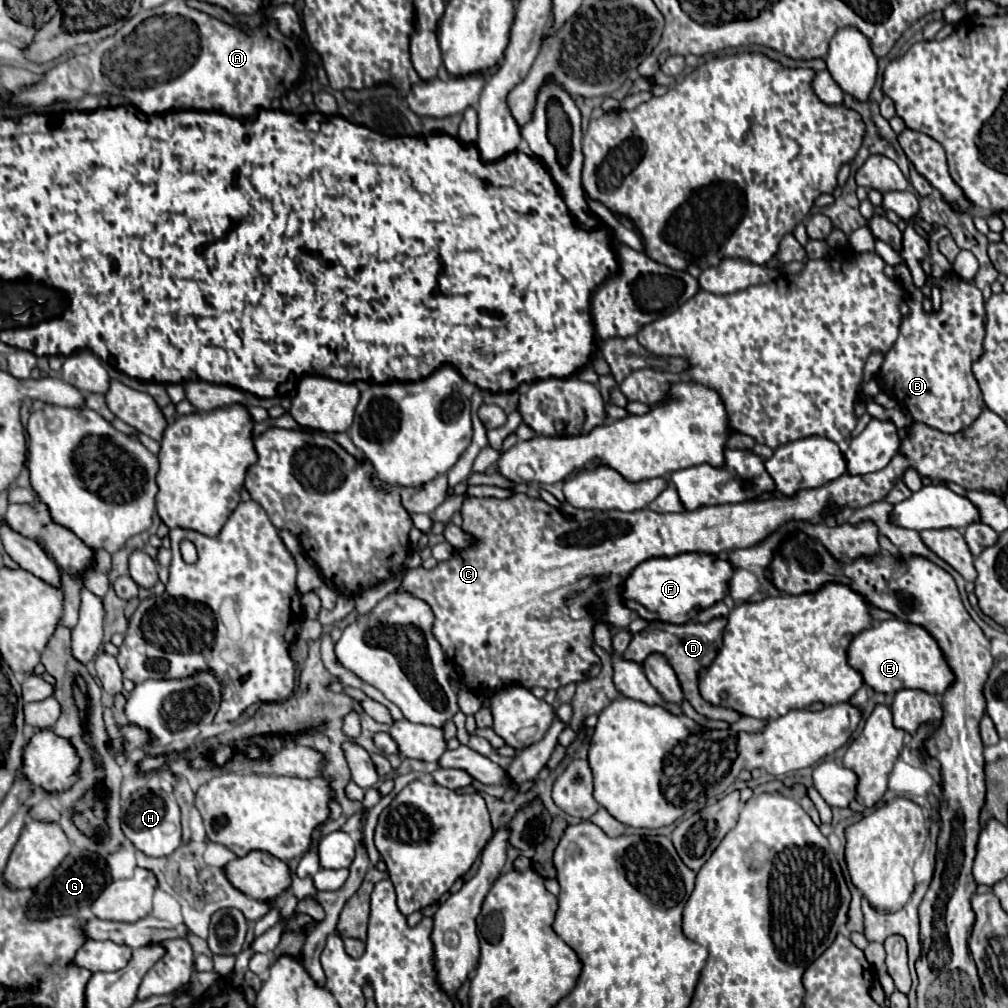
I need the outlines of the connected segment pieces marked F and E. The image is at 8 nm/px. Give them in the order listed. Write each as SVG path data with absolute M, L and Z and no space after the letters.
M678 554L672 558L650 558L638 564L624 582L622 602L646 622L686 624L696 614L720 602L728 590L728 578L734 568L728 560L708 554Z
M898 618L878 622L872 628L862 630L848 648L848 662L852 662L852 666L864 674L864 682L870 688L884 694L894 694L904 688L920 688L928 694L944 694L948 686L954 684L954 672L934 636L918 624Z

